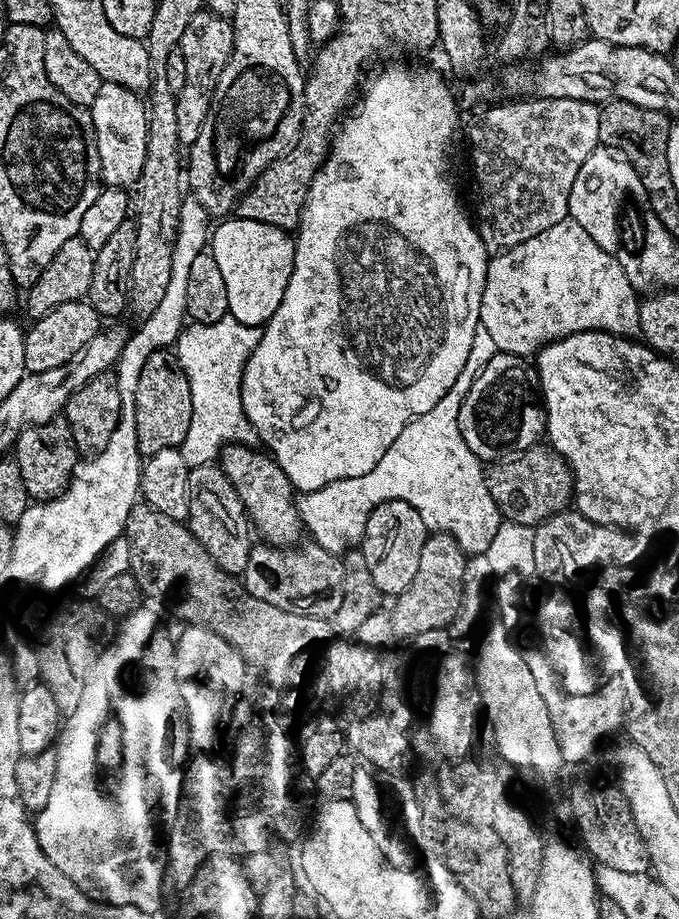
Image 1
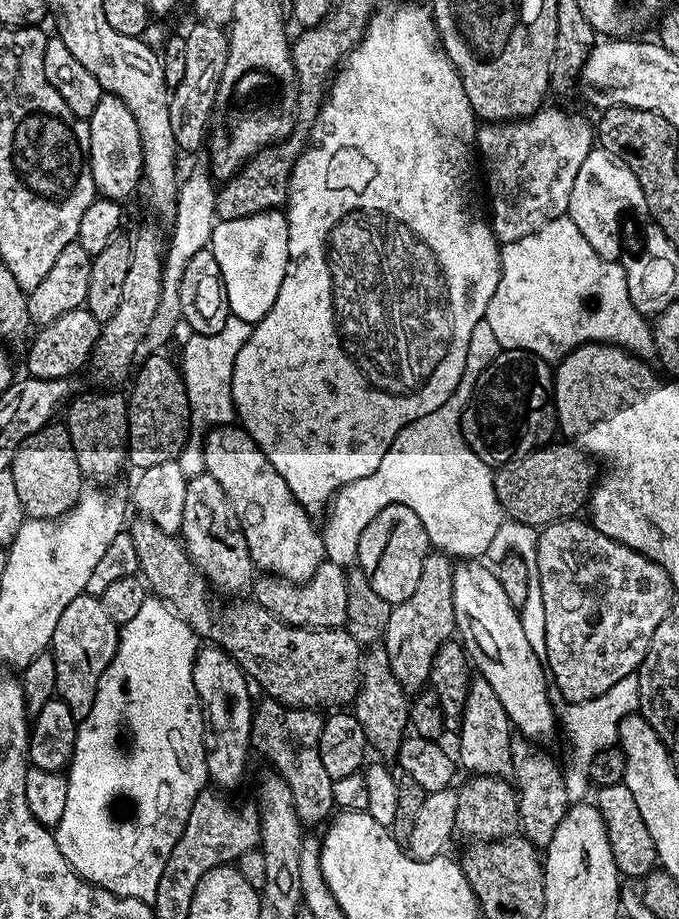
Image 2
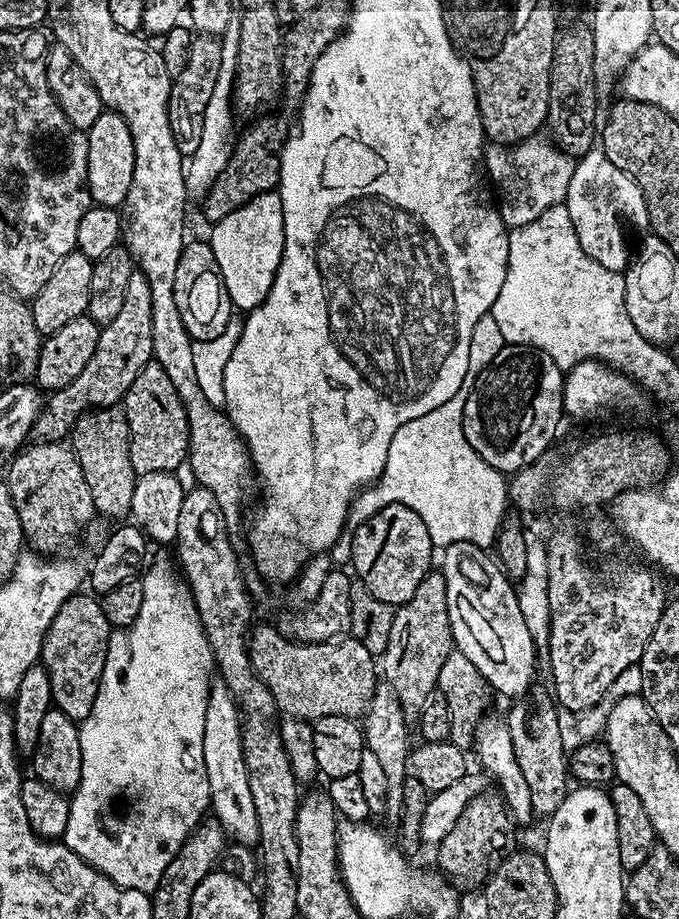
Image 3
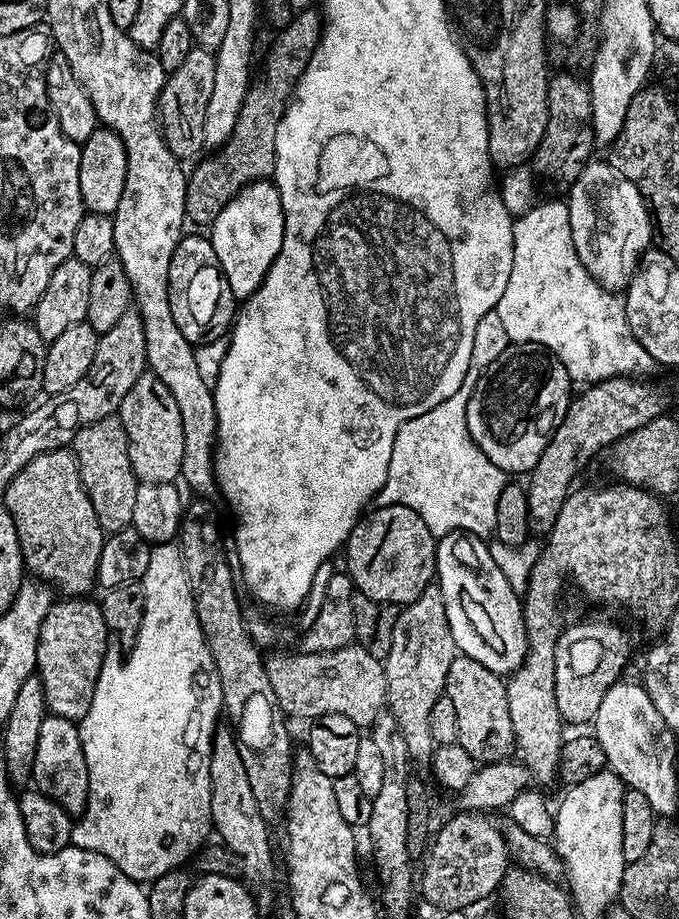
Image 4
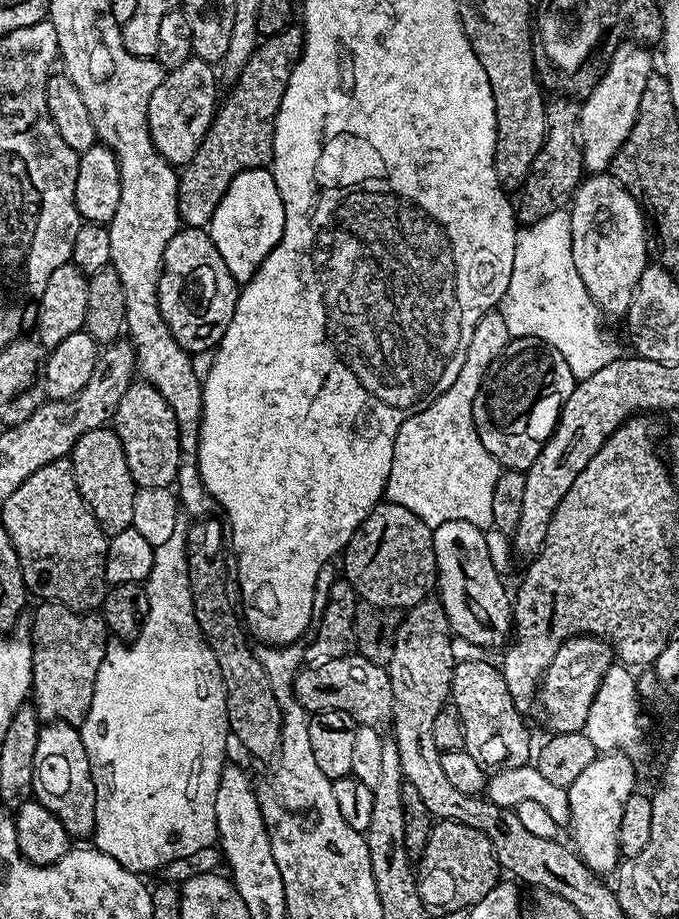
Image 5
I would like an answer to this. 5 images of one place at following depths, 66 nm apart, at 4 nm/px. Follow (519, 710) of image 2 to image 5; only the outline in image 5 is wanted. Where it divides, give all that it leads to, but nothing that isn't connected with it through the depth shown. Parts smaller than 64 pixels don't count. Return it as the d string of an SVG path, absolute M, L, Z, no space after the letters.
M465 520L442 522L442 526L432 529L438 599L446 610L449 629L459 639L461 636L468 644L500 650L514 632L513 601L510 599L510 592L504 589L505 581L495 572L493 563L490 562L484 534L485 529Z

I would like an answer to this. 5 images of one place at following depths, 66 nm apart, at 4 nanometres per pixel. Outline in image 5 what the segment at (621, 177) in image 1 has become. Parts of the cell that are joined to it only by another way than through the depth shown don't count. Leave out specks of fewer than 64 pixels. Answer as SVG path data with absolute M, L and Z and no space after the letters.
M607 172L593 173L581 181L571 201L569 212L574 266L578 266L578 274L582 274L582 282L590 298L594 298L594 302L605 317L627 317L628 307L634 298L634 290L638 286L638 278L642 278L644 269L650 263L646 242L648 224L643 209L637 200L617 182L616 177Z

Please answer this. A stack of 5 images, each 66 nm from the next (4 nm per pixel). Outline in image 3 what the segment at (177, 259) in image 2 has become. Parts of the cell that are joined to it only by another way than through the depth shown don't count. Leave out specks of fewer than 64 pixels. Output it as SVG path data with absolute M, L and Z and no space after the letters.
M233 18L230 26L226 26L224 35L219 37L222 46L222 66L218 70L218 82L214 86L214 90L210 93L210 102L206 106L206 118L202 118L202 139L199 142L198 150L194 150L192 156L187 157L186 167L184 169L184 185L186 186L186 194L189 201L203 201L204 196L210 190L210 186L214 184L218 178L218 174L222 174L222 170L226 166L226 162L230 158L232 148L230 145L234 140L234 132L232 136L232 116L234 117L234 105L232 103L232 89L236 86L236 67L238 66L238 34L240 33L239 19Z

